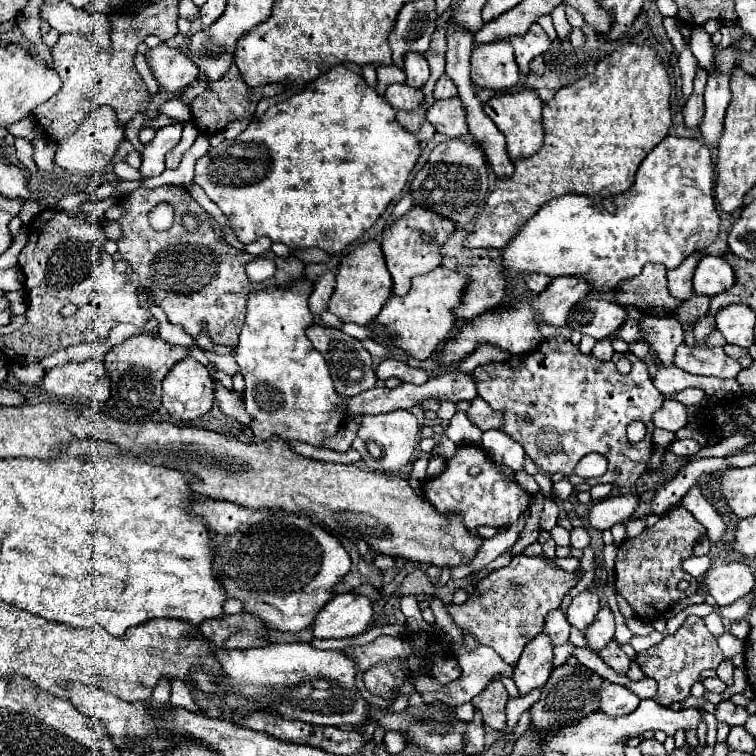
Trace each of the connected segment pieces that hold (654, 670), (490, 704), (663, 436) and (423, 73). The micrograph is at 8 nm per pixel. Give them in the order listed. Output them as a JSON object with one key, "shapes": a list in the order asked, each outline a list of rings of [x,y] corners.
{"shapes":[[[[688,616],[674,636],[666,636],[660,644],[650,646],[636,656],[636,662],[642,672],[658,682],[658,692],[654,700],[658,700],[658,704],[662,706],[684,702],[690,696],[692,684],[698,682],[704,672],[716,670],[722,660],[724,656],[716,644],[716,638],[708,632],[704,620],[698,616]]],[[[494,678],[478,696],[472,698],[472,704],[476,710],[482,712],[484,724],[488,724],[494,730],[502,730],[506,726],[506,702],[508,702],[508,692],[504,684]]],[[[656,428],[654,430],[654,444],[656,446],[662,446],[662,448],[668,448],[674,440],[676,440],[676,434],[670,432],[670,430],[662,430],[662,428]]],[[[406,54],[404,70],[406,70],[406,84],[410,84],[410,88],[420,90],[426,86],[426,80],[430,76],[430,68],[428,68],[426,58],[422,54]]]]}

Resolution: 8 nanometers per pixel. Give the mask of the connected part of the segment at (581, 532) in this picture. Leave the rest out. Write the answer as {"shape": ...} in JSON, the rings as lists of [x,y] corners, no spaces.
{"shape":[[[574,528],[572,532],[570,532],[570,544],[574,546],[574,548],[586,548],[588,544],[590,544],[590,534],[586,532],[586,528]]]}

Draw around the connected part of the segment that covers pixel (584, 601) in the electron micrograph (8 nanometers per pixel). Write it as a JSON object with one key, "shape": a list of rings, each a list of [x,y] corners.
{"shape":[[[584,590],[572,598],[572,604],[568,608],[568,622],[580,632],[584,632],[594,622],[598,610],[600,610],[598,596],[590,590]]]}

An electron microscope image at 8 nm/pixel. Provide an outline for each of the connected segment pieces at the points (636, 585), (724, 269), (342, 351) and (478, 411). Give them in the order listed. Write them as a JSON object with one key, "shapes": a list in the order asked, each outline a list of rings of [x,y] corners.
{"shapes":[[[[676,506],[674,510],[664,514],[656,526],[646,528],[636,538],[628,538],[618,546],[614,568],[616,588],[640,620],[658,620],[658,616],[664,616],[670,610],[672,602],[696,594],[700,582],[684,572],[682,562],[694,556],[694,544],[704,534],[706,528],[684,506]]],[[[704,256],[694,272],[694,292],[702,296],[716,296],[734,284],[730,264],[716,256]]],[[[312,324],[310,328],[306,328],[306,336],[314,344],[314,348],[324,356],[338,394],[352,398],[352,396],[358,396],[360,392],[366,392],[368,388],[376,386],[376,374],[372,370],[372,356],[362,346],[360,340],[356,340],[356,338],[352,338],[340,330],[328,330],[322,324]]],[[[476,398],[466,414],[480,430],[502,430],[502,412],[494,412],[482,398]]]]}

